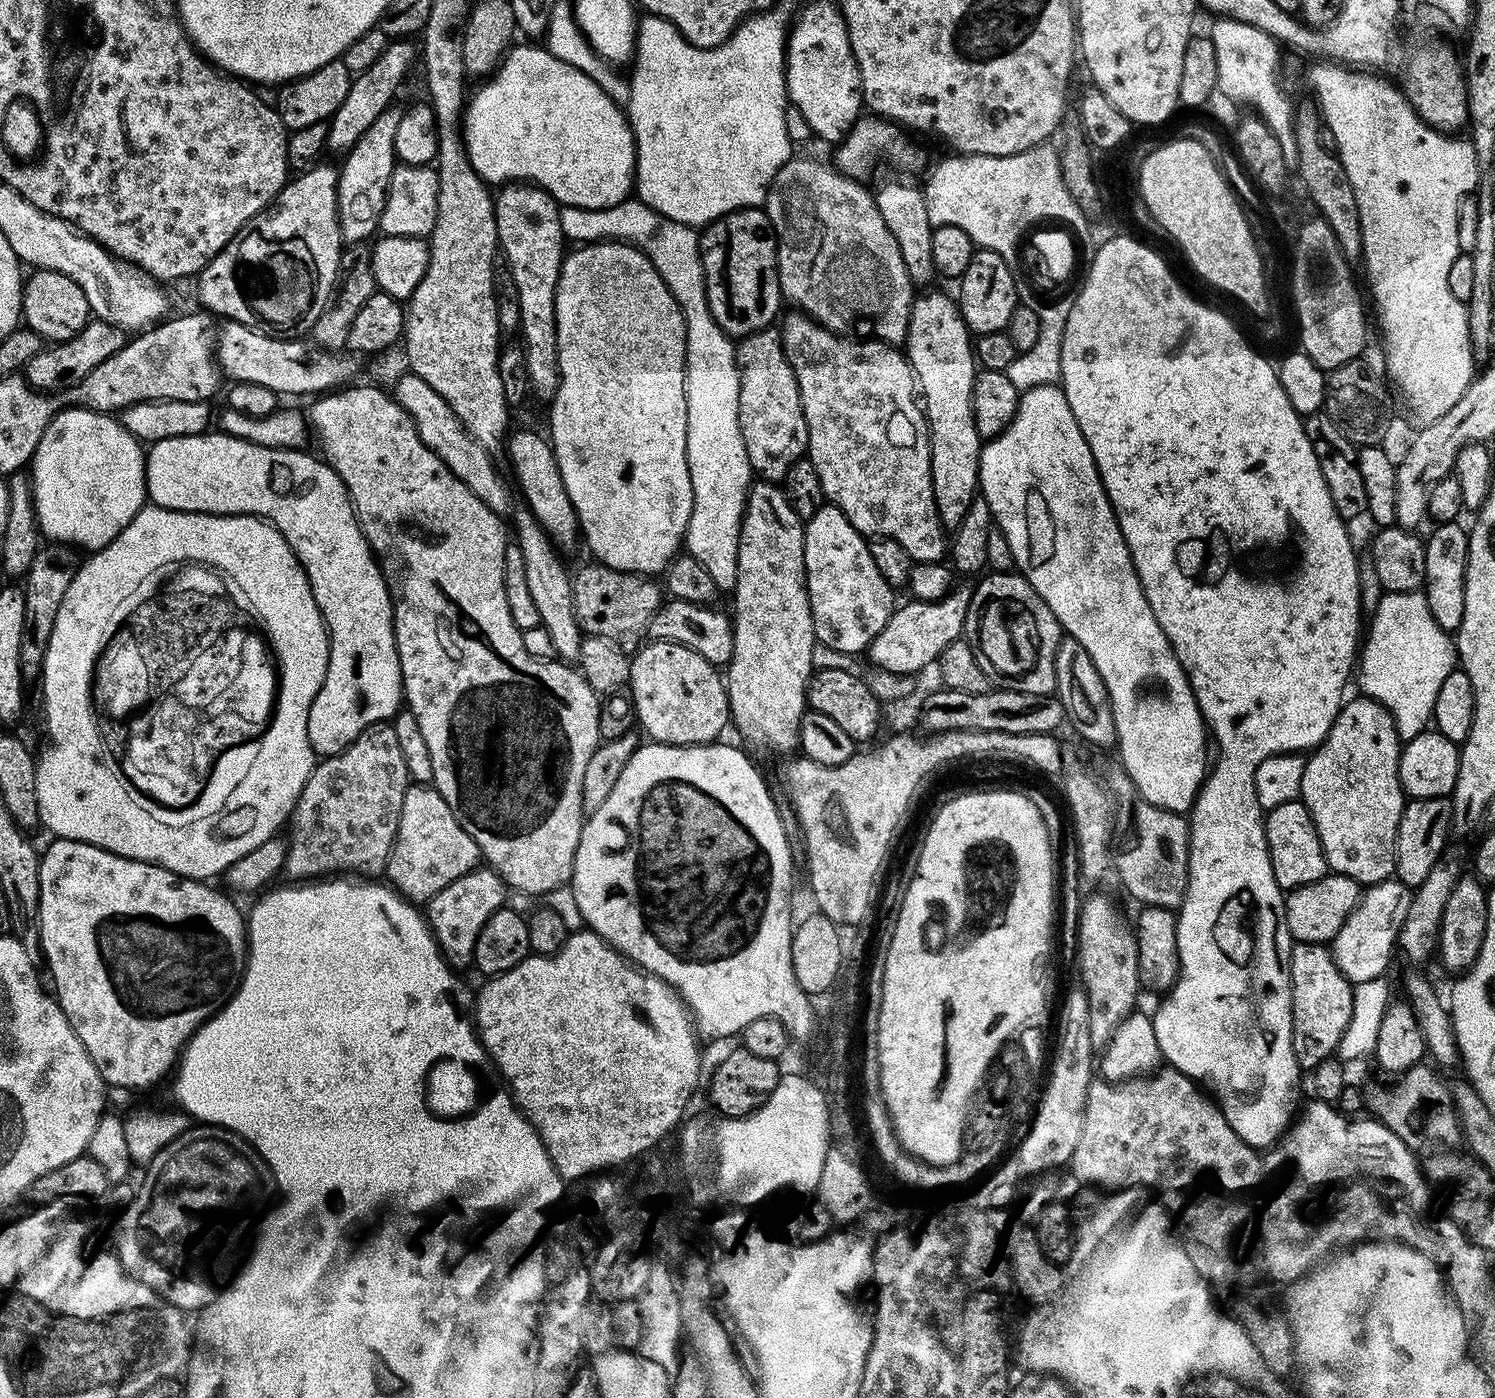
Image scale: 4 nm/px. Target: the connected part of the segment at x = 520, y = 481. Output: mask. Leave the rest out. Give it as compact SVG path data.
M528 428L514 432L506 440L506 457L512 463L516 484L524 495L523 503L534 514L545 535L557 549L574 547L576 539L579 541L582 536L580 520L576 516L574 502L570 502L570 494L566 494L566 482L562 482L562 470L558 470L551 443Z

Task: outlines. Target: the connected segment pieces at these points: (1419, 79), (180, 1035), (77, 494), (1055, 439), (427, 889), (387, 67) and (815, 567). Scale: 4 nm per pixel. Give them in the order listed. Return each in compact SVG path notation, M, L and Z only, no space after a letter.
M1432 44L1429 48L1420 48L1408 60L1404 68L1404 84L1402 83L1404 97L1411 102L1412 109L1430 125L1431 128L1438 128L1441 132L1449 134L1463 129L1468 123L1468 99L1464 89L1464 73L1461 61L1451 52L1450 49L1440 44Z
M59 838L49 839L48 849L43 849L40 856L40 873L38 874L38 910L36 911L36 921L40 927L40 951L43 959L48 959L48 972L52 975L52 980L56 983L56 992L54 991L55 999L60 1005L60 1009L66 1014L66 1018L70 1022L70 1026L74 1030L74 1034L82 1042L82 1046L86 1046L86 1050L90 1054L90 1058L94 1062L94 1066L98 1070L98 1074L104 1079L105 1085L116 1088L152 1088L164 1075L171 1073L177 1067L181 1052L184 1051L185 1044L191 1040L193 1034L197 1032L202 1025L215 1016L221 1008L227 1004L228 999L233 996L240 987L241 979L244 975L244 962L248 955L248 934L246 931L246 916L245 913L240 913L236 909L236 904L231 900L231 895L223 896L216 888L211 888L211 883L201 882L198 880L189 880L186 876L179 876L177 872L166 870L157 864L150 862L142 862L141 860L131 860L125 856L114 854L105 848L99 848L93 844L87 844L81 840L62 840Z
M79 406L61 407L46 426L30 461L32 501L41 537L88 548L89 553L100 551L145 507L145 463L141 441L135 440L115 415Z
M1056 384L1038 385L1021 395L1018 410L1008 423L1008 429L1001 436L994 437L993 440L987 441L981 447L978 488L982 493L983 500L990 506L995 527L999 528L1002 534L1006 534L1006 542L1010 542L1010 550L1014 550L1019 575L1028 581L1028 585L1038 593L1042 602L1046 602L1046 606L1050 606L1050 610L1060 623L1061 629L1067 635L1073 636L1078 642L1082 642L1086 654L1090 654L1090 662L1094 662L1094 666L1108 691L1110 706L1114 710L1115 747L1120 748L1120 760L1124 763L1123 775L1132 779L1140 797L1153 804L1154 807L1181 814L1191 813L1192 804L1196 801L1196 795L1199 794L1206 779L1206 773L1210 768L1208 752L1204 749L1204 732L1206 736L1204 718L1200 714L1200 707L1192 692L1188 675L1185 674L1184 667L1178 662L1166 634L1162 634L1162 626L1158 626L1158 618L1154 618L1154 610L1150 610L1150 602L1146 602L1146 594L1142 590L1140 579L1134 570L1134 562L1130 558L1126 538L1118 526L1118 518L1114 514L1112 503L1108 501L1108 495L1102 486L1102 478L1098 474L1094 454L1090 454L1090 446L1078 426L1078 418L1074 418L1074 410L1070 410L1070 402L1066 402L1063 387Z
M409 783L406 798L402 802L402 814L398 818L398 834L388 856L386 880L391 887L406 900L411 900L417 906L427 905L429 900L438 894L438 890L446 890L450 882L462 878L481 863L480 847L462 830L458 818L454 818L454 810L446 806L446 798L432 784Z
M396 38L388 43L386 50L378 54L378 58L366 70L355 73L350 86L350 94L346 94L346 102L338 106L338 110L332 115L328 124L327 151L340 152L346 154L378 122L378 114L382 114L393 103L396 91L404 84L404 79L408 76L408 71L412 68L412 63L417 63L418 48L412 45L413 41L408 38Z
M825 503L804 525L804 557L806 558L806 582L810 610L814 618L814 630L817 641L836 652L863 653L874 642L874 638L886 626L892 616L894 590L878 574L878 566L874 566L874 558L870 558L868 540L861 536L853 524L830 503Z

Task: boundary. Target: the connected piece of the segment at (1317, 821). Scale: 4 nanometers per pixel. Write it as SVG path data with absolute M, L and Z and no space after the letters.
M1349 699L1341 707L1334 718L1334 726L1330 726L1328 737L1305 759L1300 799L1310 810L1329 869L1335 875L1354 878L1362 886L1371 886L1393 879L1396 871L1396 835L1406 797L1400 785L1402 741L1396 733L1392 716L1375 700L1359 699Z

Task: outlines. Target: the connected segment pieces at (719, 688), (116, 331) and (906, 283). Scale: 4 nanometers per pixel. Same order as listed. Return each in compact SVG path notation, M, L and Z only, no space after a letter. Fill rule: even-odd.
M652 640L645 643L631 657L630 695L636 707L636 718L639 727L649 732L651 739L657 744L711 744L721 739L720 731L729 727L728 685L721 669L715 664L706 662L702 654L684 644L675 644L669 640Z
M92 318L89 319L86 327L78 334L74 334L74 338L53 343L51 346L44 347L38 354L34 354L34 358L30 358L22 375L36 391L60 394L67 389L75 388L82 382L82 378L86 378L86 374L90 374L90 370L94 370L94 366L106 362L110 354L122 350L125 342L125 329L105 320Z
M787 160L768 187L766 211L776 232L780 295L796 307L793 309L829 328L837 336L871 338L893 346L903 345L908 338L914 285L910 274L906 274L902 250L898 250L894 234L890 234L886 222L882 222L875 195L867 192L861 181L828 164L820 160Z

